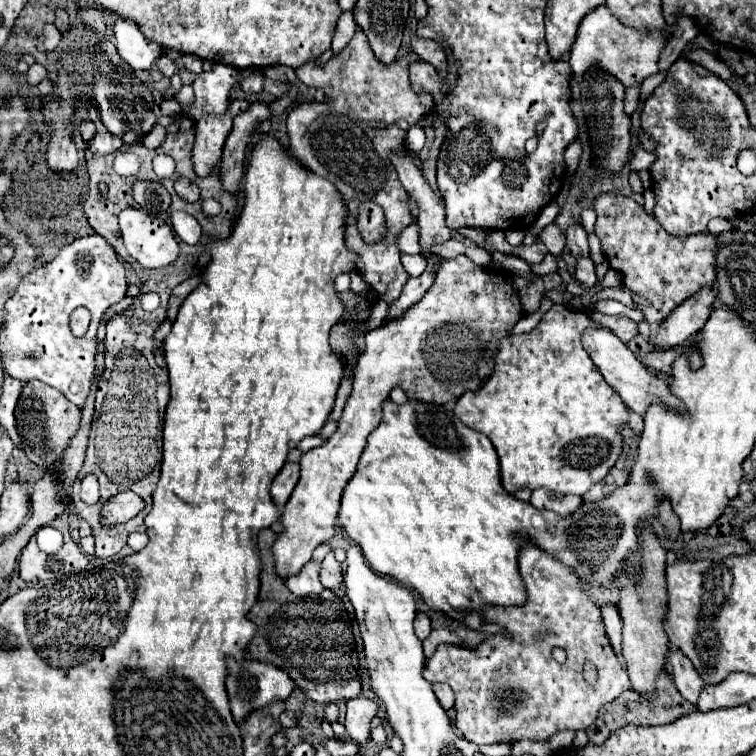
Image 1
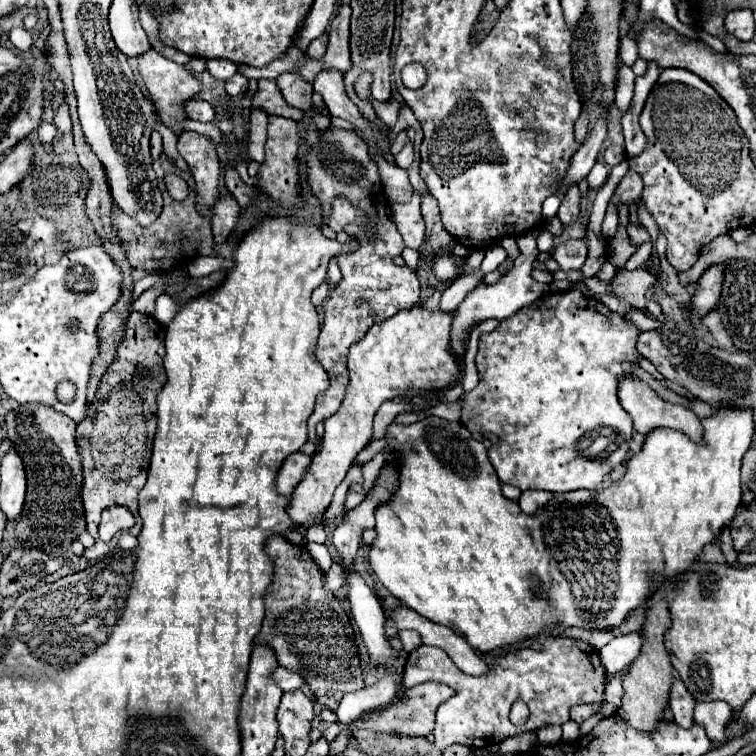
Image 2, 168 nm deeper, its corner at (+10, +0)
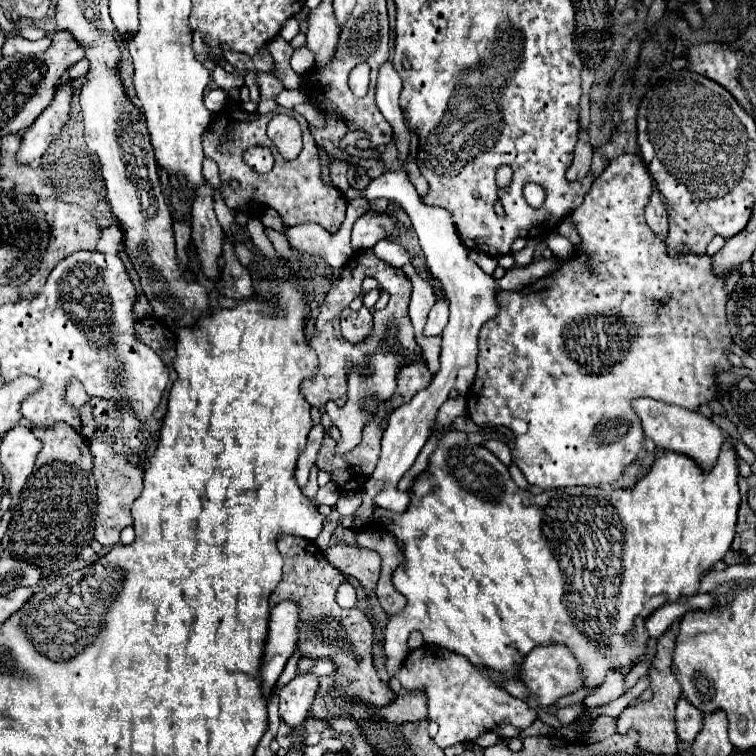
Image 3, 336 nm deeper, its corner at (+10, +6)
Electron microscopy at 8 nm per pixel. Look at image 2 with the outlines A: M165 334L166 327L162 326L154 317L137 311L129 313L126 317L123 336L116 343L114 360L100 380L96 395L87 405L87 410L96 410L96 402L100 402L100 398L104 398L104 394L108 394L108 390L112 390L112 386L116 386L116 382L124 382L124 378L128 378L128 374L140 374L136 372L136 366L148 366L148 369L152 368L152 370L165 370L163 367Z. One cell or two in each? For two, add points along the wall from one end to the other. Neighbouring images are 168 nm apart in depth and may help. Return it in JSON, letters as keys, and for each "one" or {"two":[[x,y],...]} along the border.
{"A":"one"}

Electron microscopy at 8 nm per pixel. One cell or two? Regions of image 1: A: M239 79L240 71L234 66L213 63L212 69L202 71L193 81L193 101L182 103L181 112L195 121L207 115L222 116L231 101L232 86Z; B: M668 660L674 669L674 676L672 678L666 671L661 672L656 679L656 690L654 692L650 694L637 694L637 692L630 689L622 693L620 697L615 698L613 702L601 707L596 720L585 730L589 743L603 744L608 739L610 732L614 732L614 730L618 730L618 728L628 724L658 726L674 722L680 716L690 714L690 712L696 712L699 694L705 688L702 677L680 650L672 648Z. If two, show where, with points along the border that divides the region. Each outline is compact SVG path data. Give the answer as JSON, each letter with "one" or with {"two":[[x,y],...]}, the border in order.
{"A":"one","B":{"two":[[673,678],[672,681],[675,688],[688,701],[696,705]]}}

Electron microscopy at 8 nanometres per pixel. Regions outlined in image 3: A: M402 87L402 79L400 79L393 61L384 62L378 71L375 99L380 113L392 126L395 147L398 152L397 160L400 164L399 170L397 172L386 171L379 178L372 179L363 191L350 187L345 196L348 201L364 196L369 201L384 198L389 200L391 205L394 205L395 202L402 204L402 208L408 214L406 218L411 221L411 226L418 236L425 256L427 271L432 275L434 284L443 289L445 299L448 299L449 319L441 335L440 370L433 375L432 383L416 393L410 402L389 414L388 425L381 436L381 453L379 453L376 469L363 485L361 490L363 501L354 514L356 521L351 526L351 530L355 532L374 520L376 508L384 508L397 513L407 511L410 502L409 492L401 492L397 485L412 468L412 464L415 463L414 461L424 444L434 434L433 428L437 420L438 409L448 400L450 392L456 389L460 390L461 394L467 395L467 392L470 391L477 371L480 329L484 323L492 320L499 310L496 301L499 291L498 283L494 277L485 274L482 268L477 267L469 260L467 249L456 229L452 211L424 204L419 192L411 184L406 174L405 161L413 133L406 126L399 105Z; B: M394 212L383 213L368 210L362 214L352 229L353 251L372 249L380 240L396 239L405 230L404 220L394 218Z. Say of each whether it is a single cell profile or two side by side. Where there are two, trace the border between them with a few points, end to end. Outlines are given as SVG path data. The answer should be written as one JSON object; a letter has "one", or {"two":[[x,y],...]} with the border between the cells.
{"A":"one","B":"one"}

